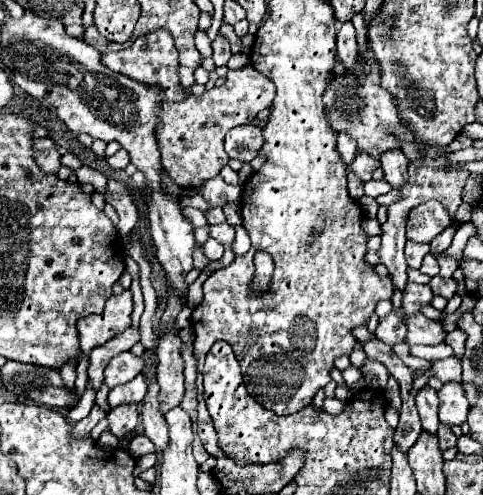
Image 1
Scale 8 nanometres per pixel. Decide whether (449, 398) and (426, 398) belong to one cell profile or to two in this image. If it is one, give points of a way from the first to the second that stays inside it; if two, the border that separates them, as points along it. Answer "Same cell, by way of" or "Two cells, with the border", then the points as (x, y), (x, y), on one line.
Two cells, with the border (437, 392), (439, 398), (438, 418), (441, 423)

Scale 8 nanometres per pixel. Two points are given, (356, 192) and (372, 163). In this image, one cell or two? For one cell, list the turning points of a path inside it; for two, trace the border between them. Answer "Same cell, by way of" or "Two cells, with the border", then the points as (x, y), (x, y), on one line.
Two cells, with the border (348, 169), (352, 169), (359, 176), (359, 179), (365, 183)

